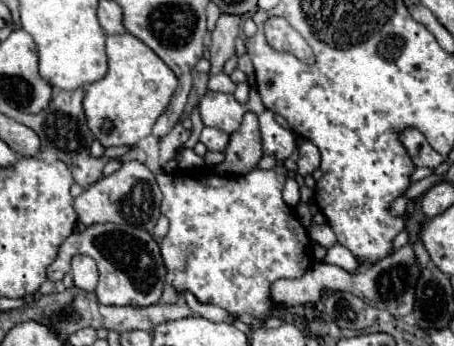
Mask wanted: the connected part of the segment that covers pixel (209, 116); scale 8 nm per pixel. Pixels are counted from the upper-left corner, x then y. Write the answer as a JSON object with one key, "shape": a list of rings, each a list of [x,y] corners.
{"shape":[[[251,89],[251,95],[249,95],[247,103],[239,103],[233,95],[217,93],[217,91],[205,93],[201,103],[199,103],[199,113],[201,113],[203,123],[207,127],[221,129],[221,131],[225,131],[229,135],[239,129],[241,119],[243,119],[243,115],[247,111],[253,111],[255,115],[265,111],[257,89]]]}

